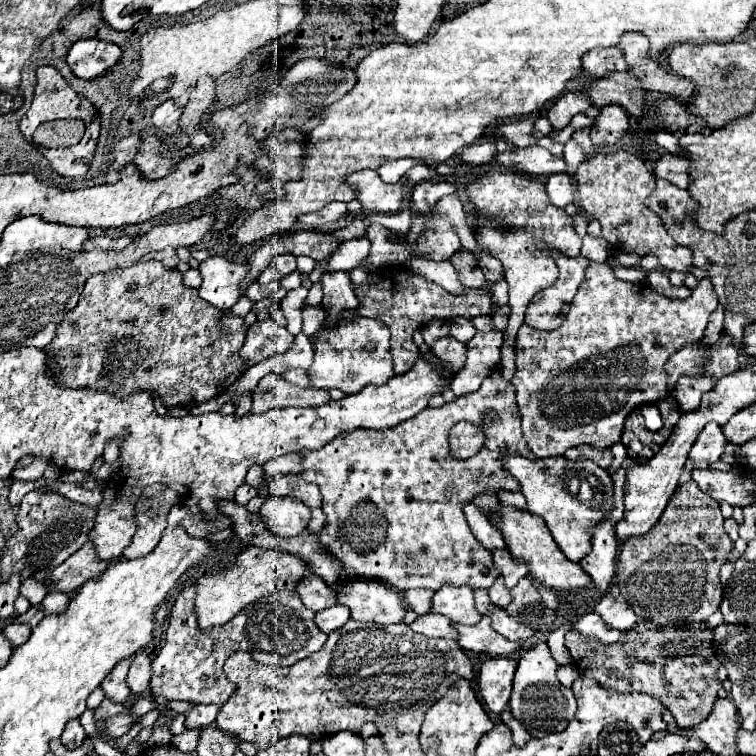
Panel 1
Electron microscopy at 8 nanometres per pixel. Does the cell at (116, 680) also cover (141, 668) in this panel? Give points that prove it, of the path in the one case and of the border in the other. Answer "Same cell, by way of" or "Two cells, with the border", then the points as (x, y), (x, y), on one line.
Two cells, with the border (131, 693), (126, 678), (130, 666), (132, 665), (134, 655)

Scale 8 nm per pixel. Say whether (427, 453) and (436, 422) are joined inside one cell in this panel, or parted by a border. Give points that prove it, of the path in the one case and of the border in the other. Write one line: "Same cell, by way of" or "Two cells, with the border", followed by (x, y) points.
Same cell, by way of (435, 441)

